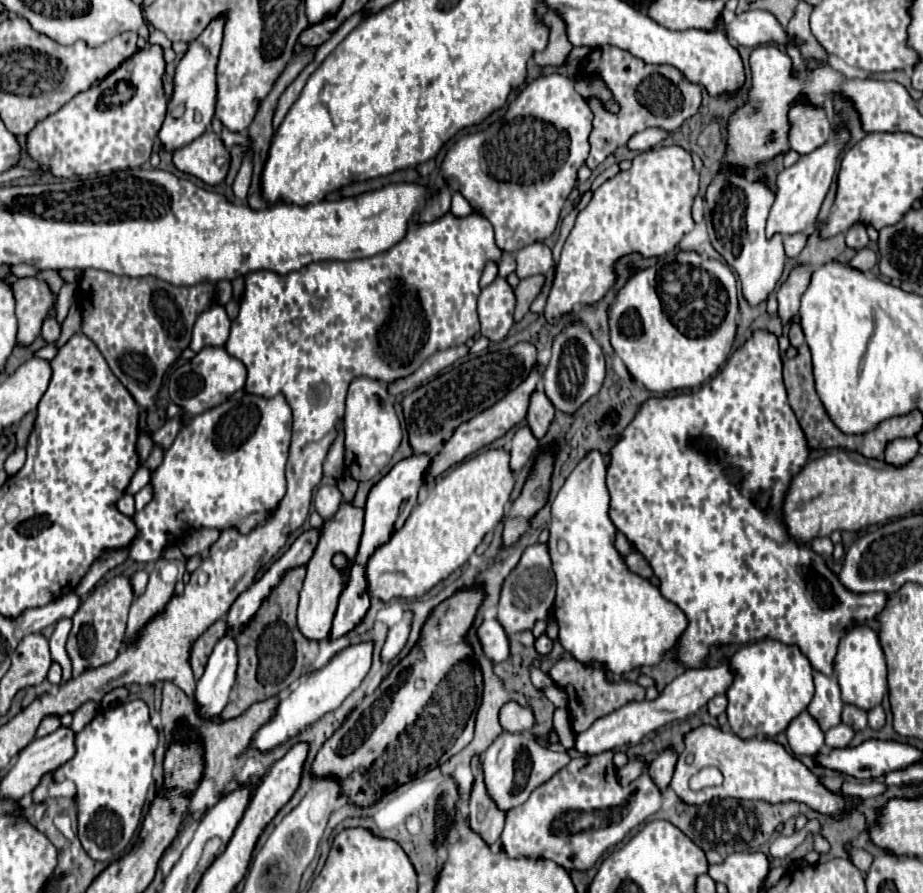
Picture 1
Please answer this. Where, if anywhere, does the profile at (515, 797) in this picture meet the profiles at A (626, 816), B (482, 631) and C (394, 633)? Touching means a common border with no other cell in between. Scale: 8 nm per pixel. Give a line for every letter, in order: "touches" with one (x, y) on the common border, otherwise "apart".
A: touches (541, 783)
B: apart
C: apart

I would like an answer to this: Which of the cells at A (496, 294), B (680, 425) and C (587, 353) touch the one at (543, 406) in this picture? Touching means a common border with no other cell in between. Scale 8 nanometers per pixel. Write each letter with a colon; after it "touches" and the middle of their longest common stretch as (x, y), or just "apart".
A: apart
B: apart
C: touches (549, 400)

